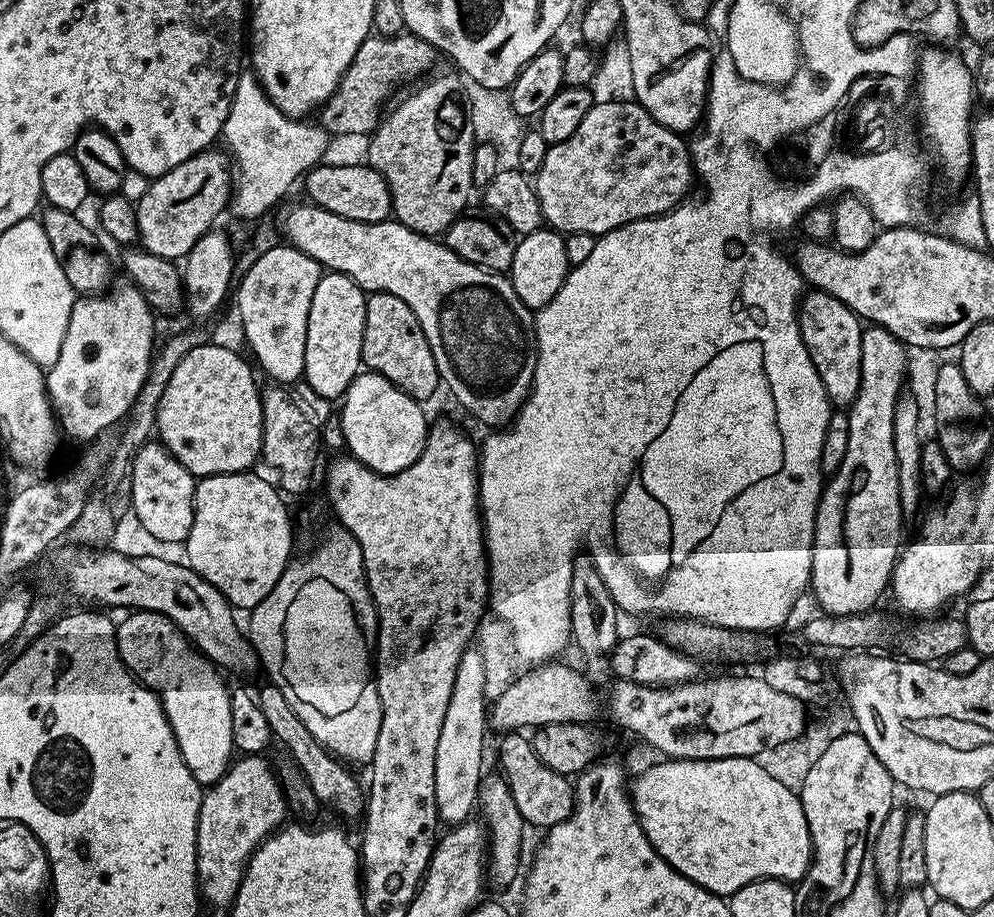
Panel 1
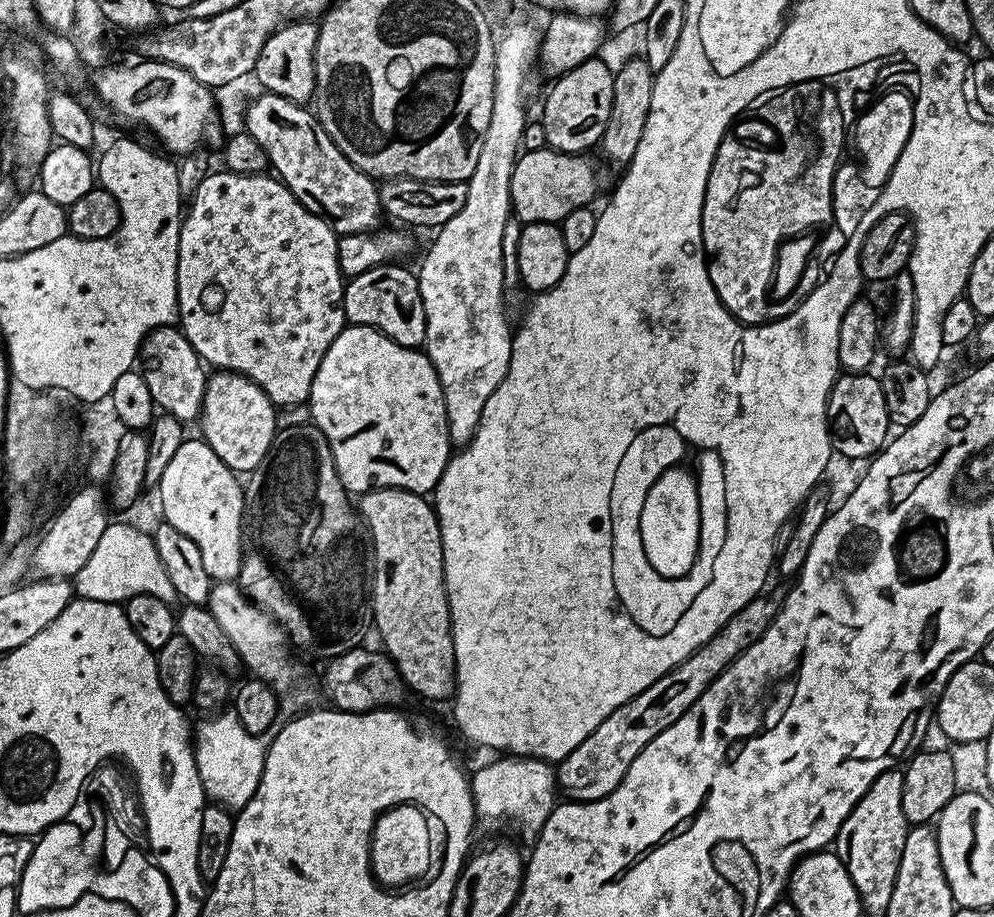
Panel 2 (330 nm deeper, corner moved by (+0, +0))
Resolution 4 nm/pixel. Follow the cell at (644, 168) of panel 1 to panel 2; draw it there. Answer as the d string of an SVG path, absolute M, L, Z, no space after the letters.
M555 148L521 151L516 157L510 178L511 211L522 225L534 222L555 224L570 210L589 207L600 188L600 176L589 157L574 152L557 152Z

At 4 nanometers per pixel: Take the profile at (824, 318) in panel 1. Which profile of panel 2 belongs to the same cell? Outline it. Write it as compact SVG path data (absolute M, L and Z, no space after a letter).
M845 371L837 376L834 386L830 390L828 399L828 430L832 433L832 446L835 451L846 454L847 458L869 459L876 455L884 447L889 439L890 421L886 406L886 399L883 397L883 387L879 379L874 375L870 376L867 371L850 372Z

